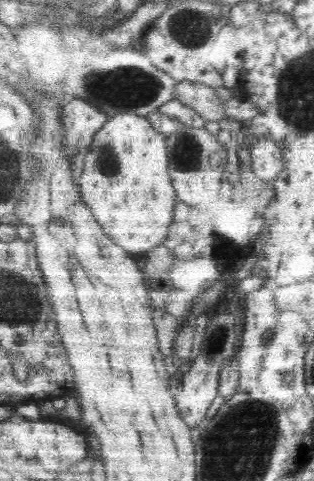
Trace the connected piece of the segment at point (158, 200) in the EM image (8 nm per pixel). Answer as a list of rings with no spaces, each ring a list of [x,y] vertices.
[[[121,112],[118,115],[114,115],[112,118],[107,118],[107,122],[104,126],[98,130],[96,133],[93,142],[89,145],[86,153],[79,159],[80,166],[78,168],[78,179],[79,179],[79,186],[80,186],[80,194],[82,194],[82,202],[94,212],[94,218],[102,229],[116,244],[120,245],[120,247],[124,248],[127,252],[131,255],[136,257],[141,257],[143,252],[147,252],[148,250],[152,250],[153,247],[160,246],[162,240],[166,239],[164,237],[164,233],[166,233],[166,229],[168,229],[168,225],[173,225],[172,223],[172,209],[175,209],[174,203],[177,203],[175,199],[175,193],[173,184],[170,180],[169,175],[169,159],[168,159],[168,152],[166,149],[166,142],[165,136],[162,133],[158,133],[150,122],[144,116],[138,116],[134,113],[130,112]]]

